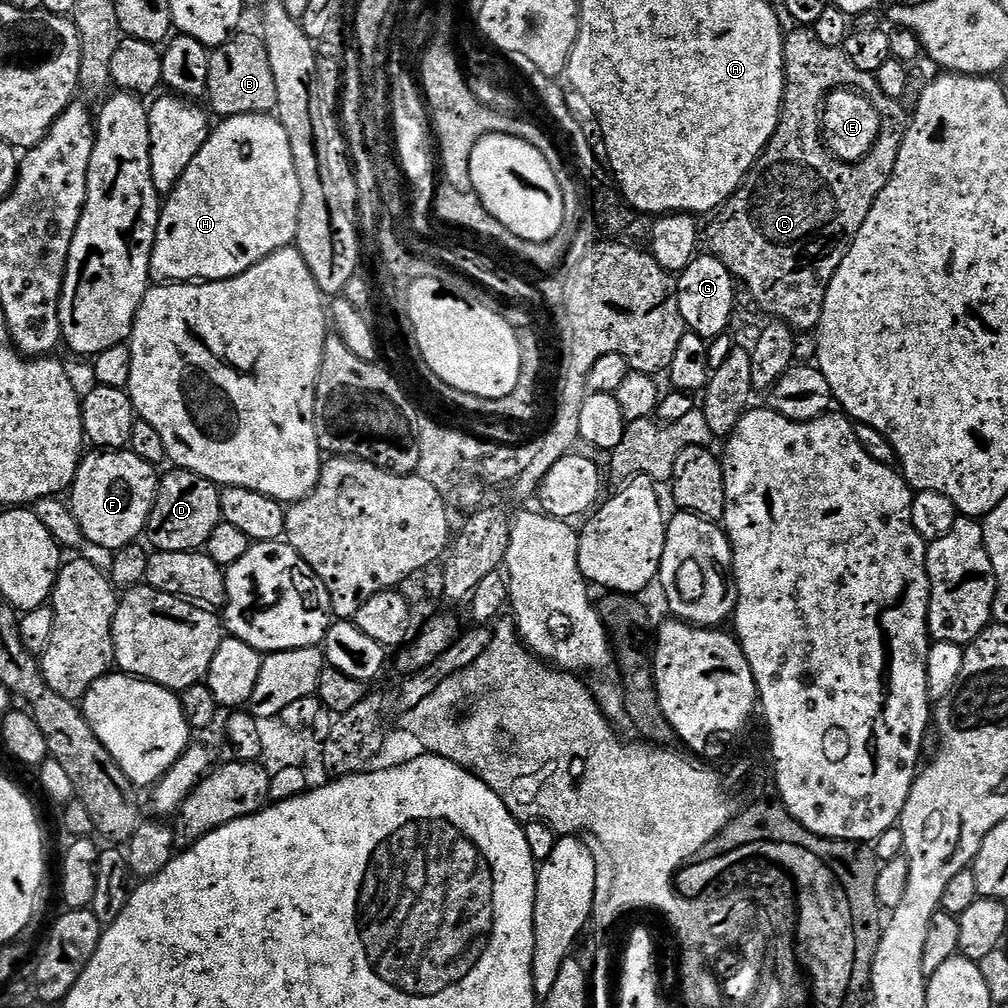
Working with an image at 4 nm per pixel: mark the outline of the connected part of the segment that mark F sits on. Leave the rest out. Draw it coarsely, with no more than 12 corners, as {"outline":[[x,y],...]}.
{"outline":[[131,450],[80,461],[70,509],[111,550],[145,535],[157,465]]}

